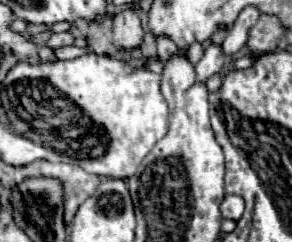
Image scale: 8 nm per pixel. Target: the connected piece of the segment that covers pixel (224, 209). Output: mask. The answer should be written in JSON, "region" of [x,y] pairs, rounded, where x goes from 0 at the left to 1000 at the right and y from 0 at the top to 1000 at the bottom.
{"region":[[[774,810],[767,835],[753,843],[753,876],[760,876],[760,901],[822,909],[836,876],[836,826],[822,810]]]}

